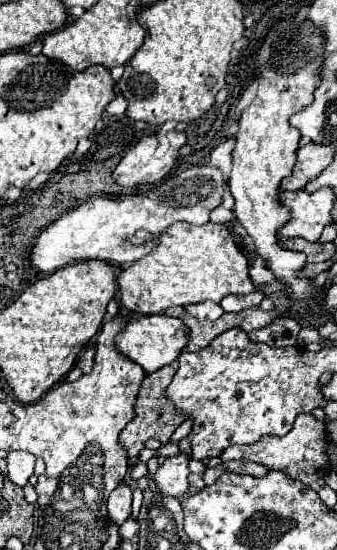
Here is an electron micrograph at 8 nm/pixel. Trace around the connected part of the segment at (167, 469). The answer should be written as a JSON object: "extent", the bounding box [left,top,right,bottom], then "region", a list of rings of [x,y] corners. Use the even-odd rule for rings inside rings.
{"extent":[154,452,190,496],"region":[[[178,452],[172,458],[166,458],[160,466],[158,472],[154,474],[154,480],[162,494],[166,496],[182,496],[188,490],[188,460],[190,456],[184,452]]]}

